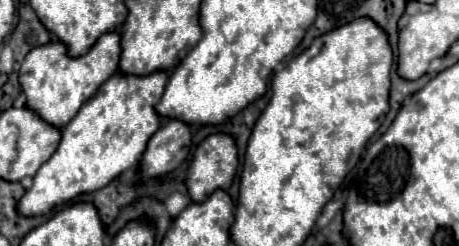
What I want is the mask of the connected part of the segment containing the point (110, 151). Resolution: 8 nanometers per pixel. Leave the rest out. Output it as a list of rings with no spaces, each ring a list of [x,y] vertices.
[[[164,70],[146,76],[116,72],[106,80],[98,94],[62,128],[58,150],[36,172],[32,186],[18,202],[18,212],[24,216],[46,214],[50,208],[70,202],[78,194],[104,188],[124,170],[140,164],[150,136],[154,136],[162,122],[162,116],[154,112],[154,104],[162,98],[166,80],[168,72]]]

